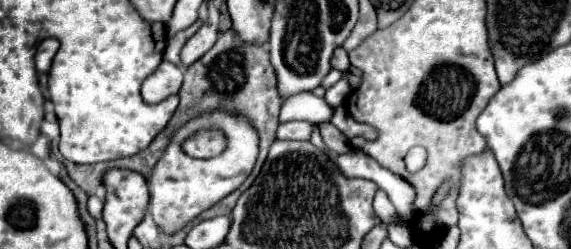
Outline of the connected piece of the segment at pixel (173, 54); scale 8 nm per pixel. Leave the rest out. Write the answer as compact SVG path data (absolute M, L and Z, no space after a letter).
M186 29L180 31L180 33L176 33L176 35L168 41L166 51L164 51L164 59L168 59L170 63L182 67L182 61L180 61L180 49L184 47L184 43L186 43Z

